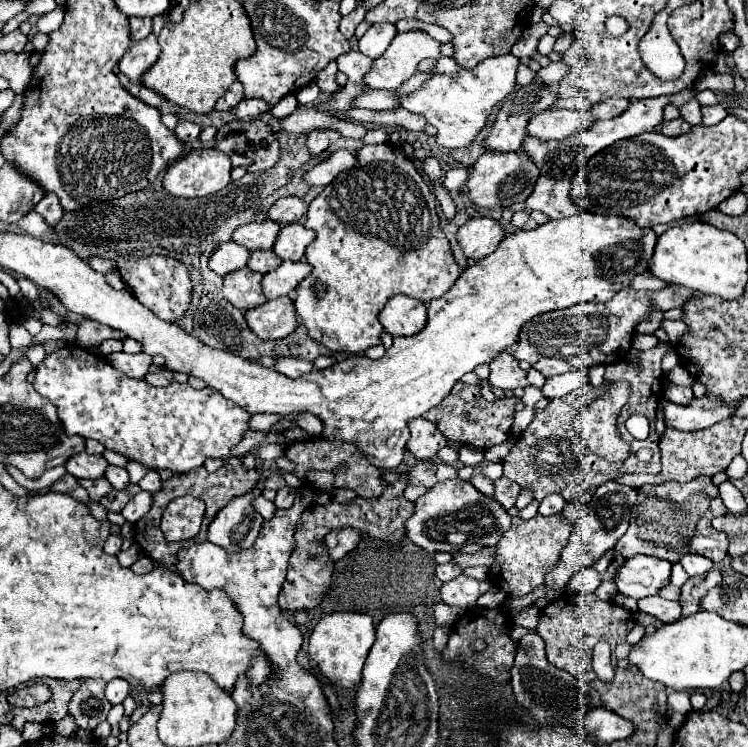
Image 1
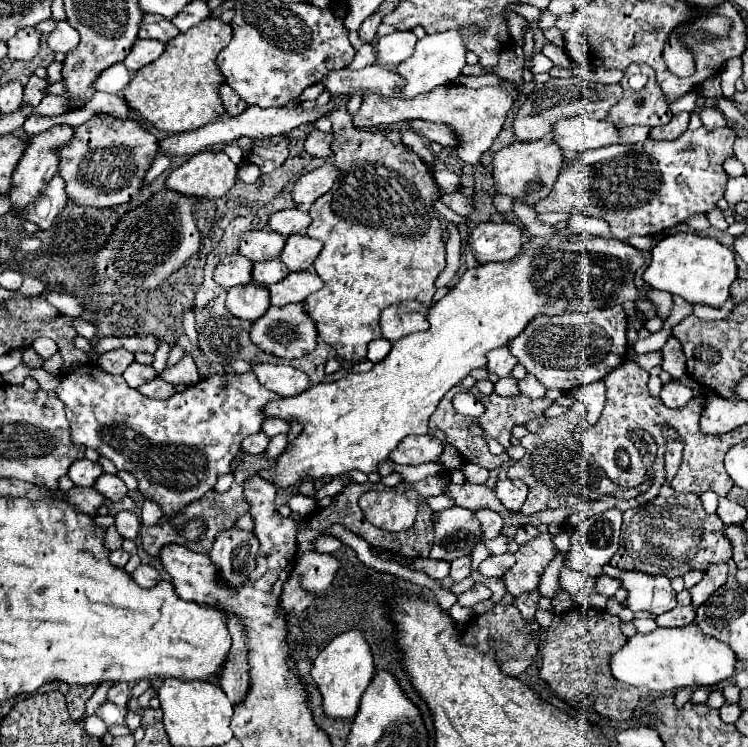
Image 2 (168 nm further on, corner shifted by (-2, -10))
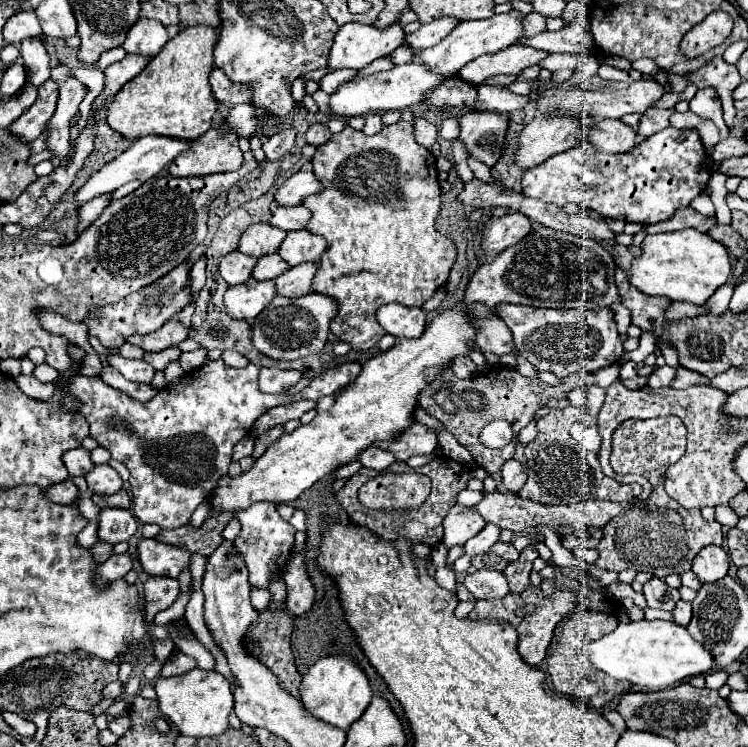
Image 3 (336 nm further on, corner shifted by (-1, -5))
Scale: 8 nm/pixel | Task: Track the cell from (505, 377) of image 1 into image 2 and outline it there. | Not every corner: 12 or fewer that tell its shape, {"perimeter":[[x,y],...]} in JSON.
{"perimeter":[[507,346],[487,352],[487,370],[511,376],[517,360]]}

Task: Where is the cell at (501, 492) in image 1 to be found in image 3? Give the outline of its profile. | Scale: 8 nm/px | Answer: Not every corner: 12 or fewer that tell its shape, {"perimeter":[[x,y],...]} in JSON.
{"perimeter":[[506,461],[502,467],[502,485],[518,493],[526,483],[526,465]]}

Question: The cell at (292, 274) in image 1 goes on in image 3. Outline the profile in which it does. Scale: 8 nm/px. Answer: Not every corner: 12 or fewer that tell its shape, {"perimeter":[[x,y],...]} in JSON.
{"perimeter":[[314,263],[290,267],[278,275],[282,297],[302,297],[312,291]]}

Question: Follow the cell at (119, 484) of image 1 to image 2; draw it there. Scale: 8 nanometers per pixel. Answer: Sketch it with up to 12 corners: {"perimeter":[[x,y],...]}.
{"perimeter":[[101,474],[93,484],[99,494],[115,502],[127,494],[123,480]]}

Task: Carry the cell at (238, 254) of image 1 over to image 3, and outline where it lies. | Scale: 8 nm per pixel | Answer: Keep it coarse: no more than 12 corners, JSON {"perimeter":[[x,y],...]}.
{"perimeter":[[232,251],[220,261],[228,285],[246,283],[258,259]]}

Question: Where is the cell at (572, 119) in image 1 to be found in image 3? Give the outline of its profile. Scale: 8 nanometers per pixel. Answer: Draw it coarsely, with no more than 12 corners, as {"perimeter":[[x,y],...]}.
{"perimeter":[[620,119],[596,121],[586,139],[602,153],[626,153],[636,131]]}

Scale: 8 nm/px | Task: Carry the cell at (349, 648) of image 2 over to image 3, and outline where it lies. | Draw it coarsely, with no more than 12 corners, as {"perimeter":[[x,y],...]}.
{"perimeter":[[352,655],[316,661],[300,683],[314,717],[346,731],[372,689]]}

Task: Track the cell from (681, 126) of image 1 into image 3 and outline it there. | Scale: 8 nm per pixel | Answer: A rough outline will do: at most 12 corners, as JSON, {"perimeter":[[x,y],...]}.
{"perimeter":[[650,107],[640,119],[642,137],[670,127],[676,109]]}

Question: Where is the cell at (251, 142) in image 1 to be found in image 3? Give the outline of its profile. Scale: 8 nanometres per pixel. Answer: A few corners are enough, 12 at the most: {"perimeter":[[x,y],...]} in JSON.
{"perimeter":[[294,129],[264,139],[268,161],[280,157],[294,145]]}

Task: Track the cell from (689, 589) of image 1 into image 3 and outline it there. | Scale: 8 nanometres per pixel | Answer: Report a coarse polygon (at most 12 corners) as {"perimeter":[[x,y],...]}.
{"perimeter":[[704,547],[692,561],[700,583],[714,583],[728,573],[722,547]]}

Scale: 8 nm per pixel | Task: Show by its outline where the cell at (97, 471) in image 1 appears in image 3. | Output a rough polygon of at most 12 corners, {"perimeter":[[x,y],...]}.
{"perimeter":[[84,447],[66,451],[70,475],[86,475],[94,467]]}

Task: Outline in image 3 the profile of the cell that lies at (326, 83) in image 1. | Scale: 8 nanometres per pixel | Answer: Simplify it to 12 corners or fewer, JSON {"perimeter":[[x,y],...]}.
{"perimeter":[[400,119],[316,149],[302,203],[328,243],[330,331],[376,347],[386,301],[422,307],[454,243],[436,157]]}

